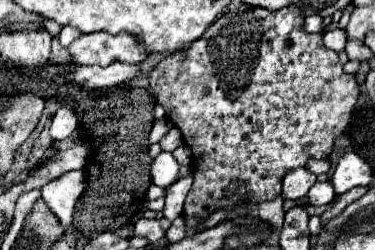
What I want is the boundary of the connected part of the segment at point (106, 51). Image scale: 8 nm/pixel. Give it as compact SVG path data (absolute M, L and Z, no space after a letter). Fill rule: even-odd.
M84 33L68 45L70 57L76 65L100 65L106 67L114 61L140 63L148 57L138 49L138 41L128 33Z

